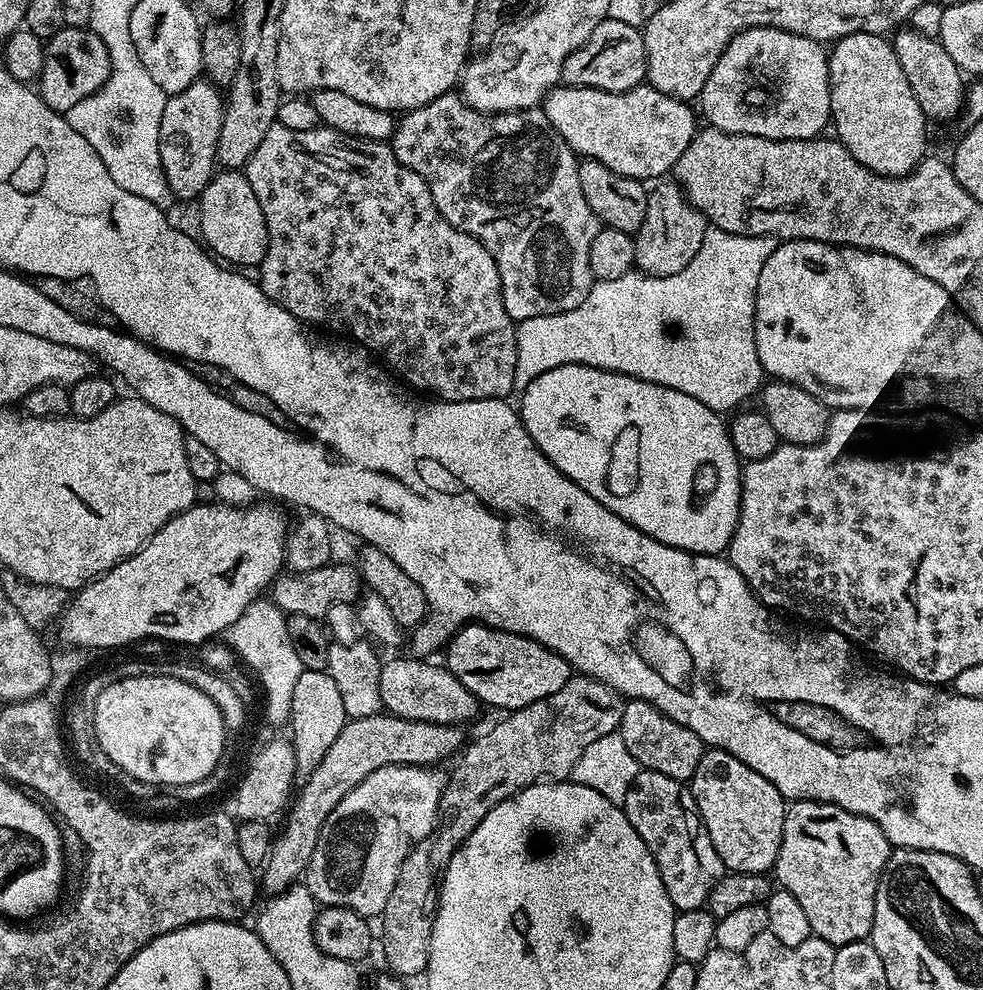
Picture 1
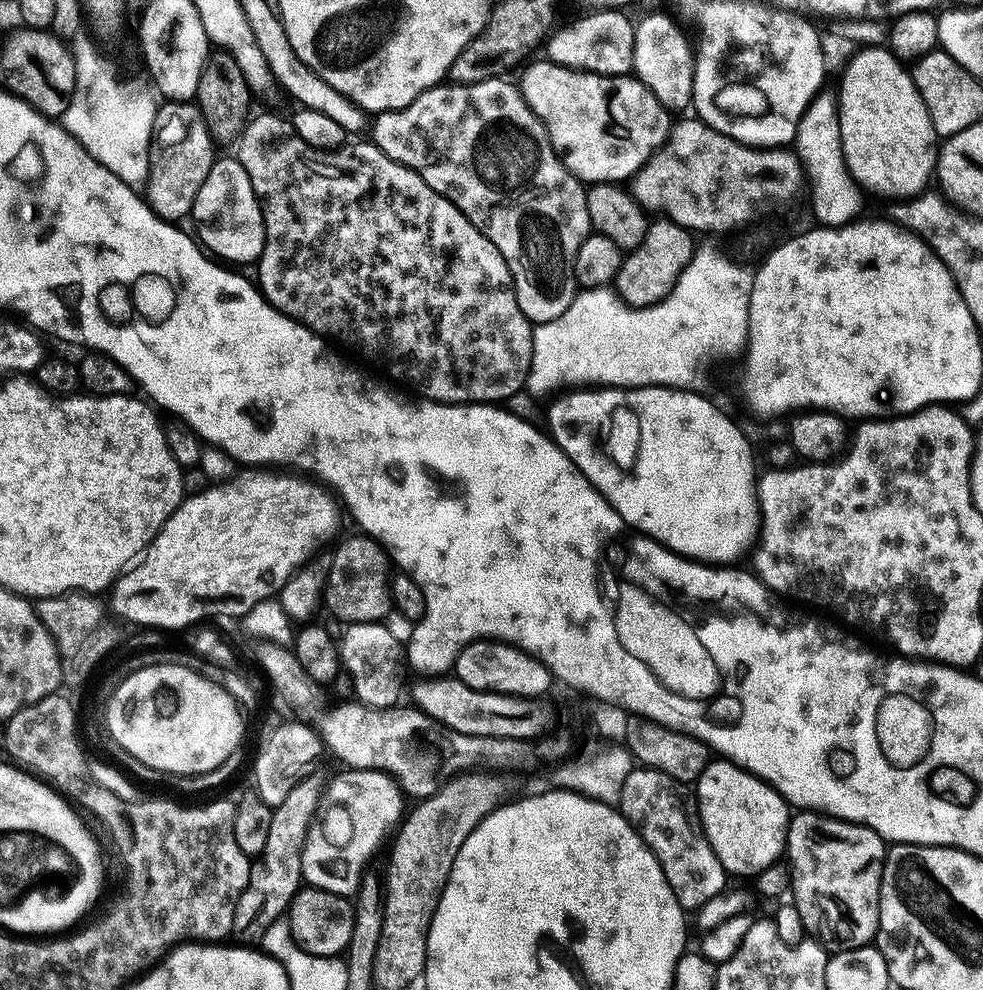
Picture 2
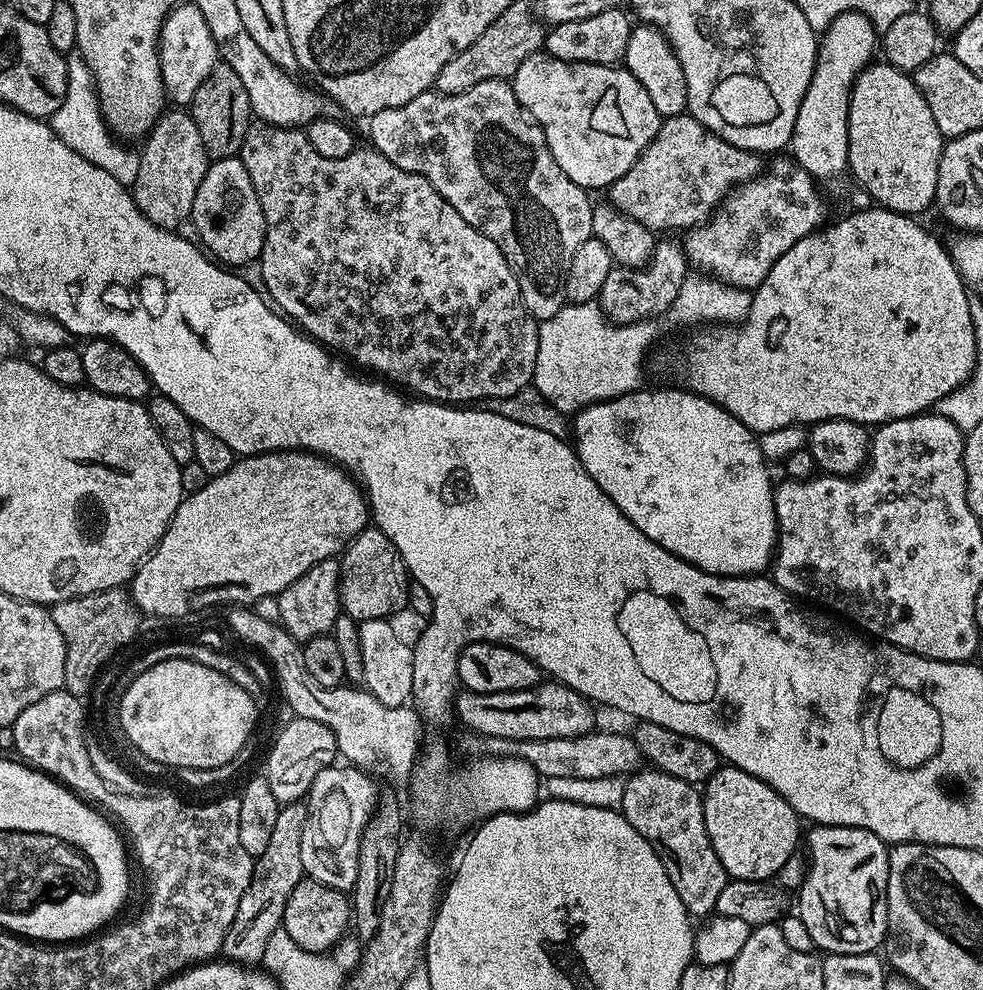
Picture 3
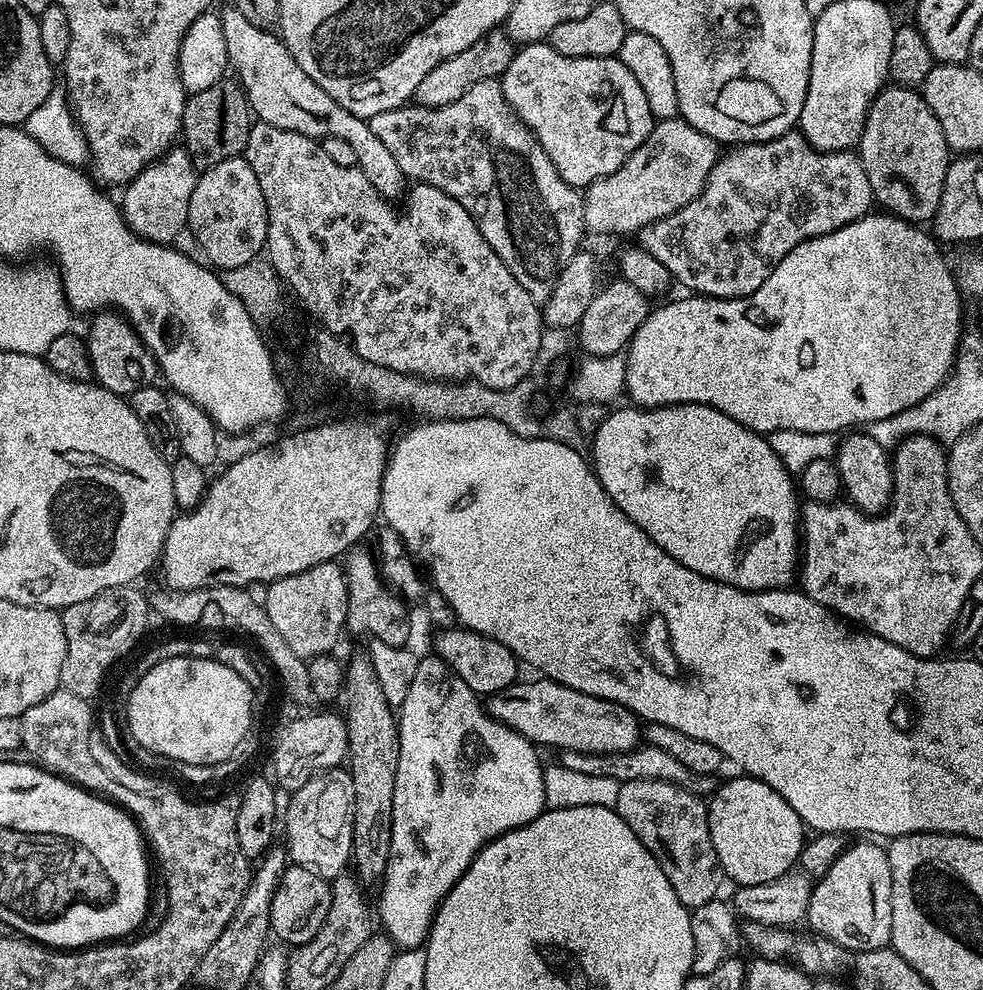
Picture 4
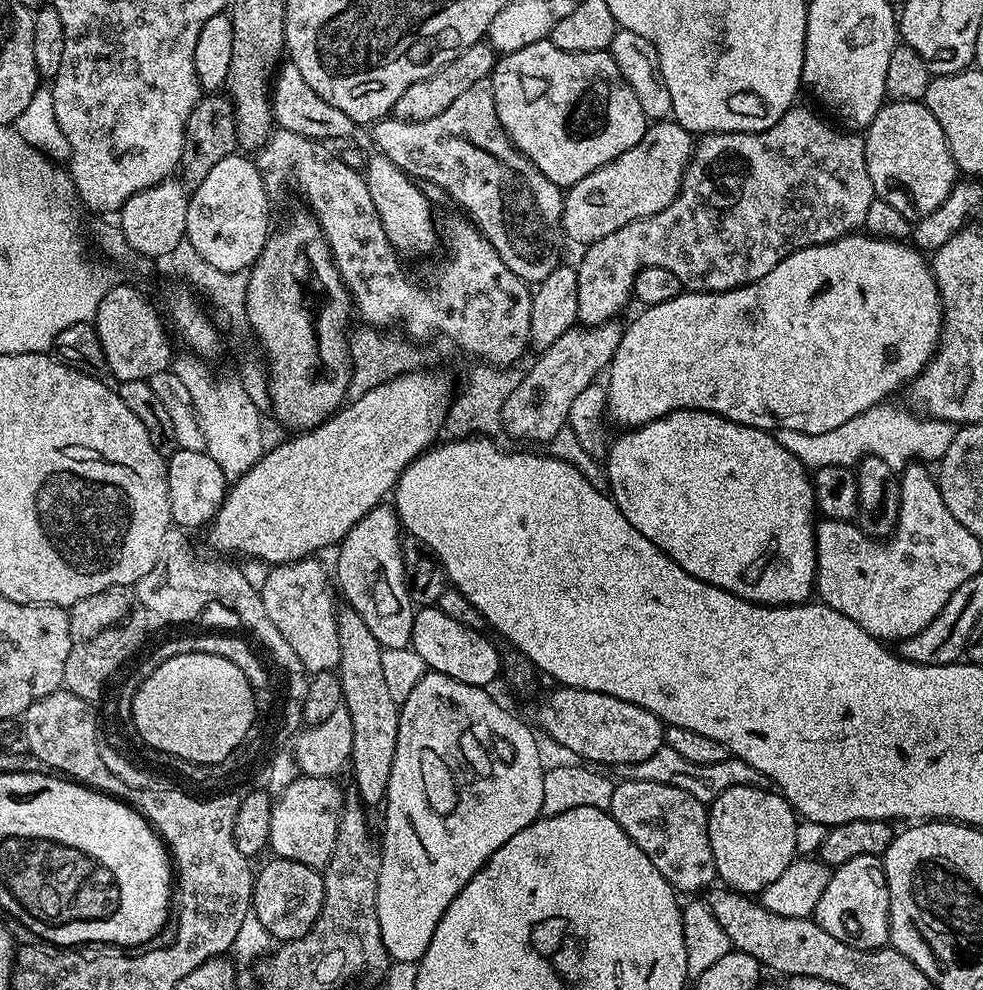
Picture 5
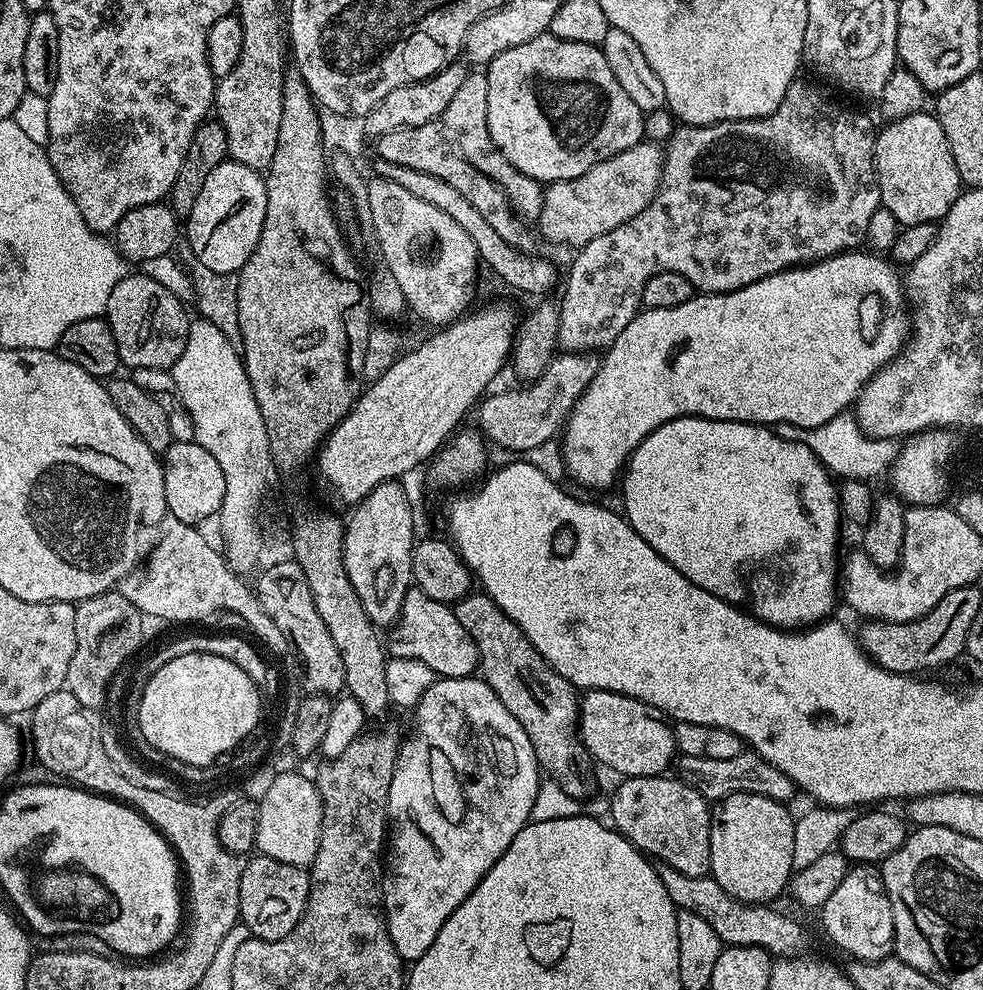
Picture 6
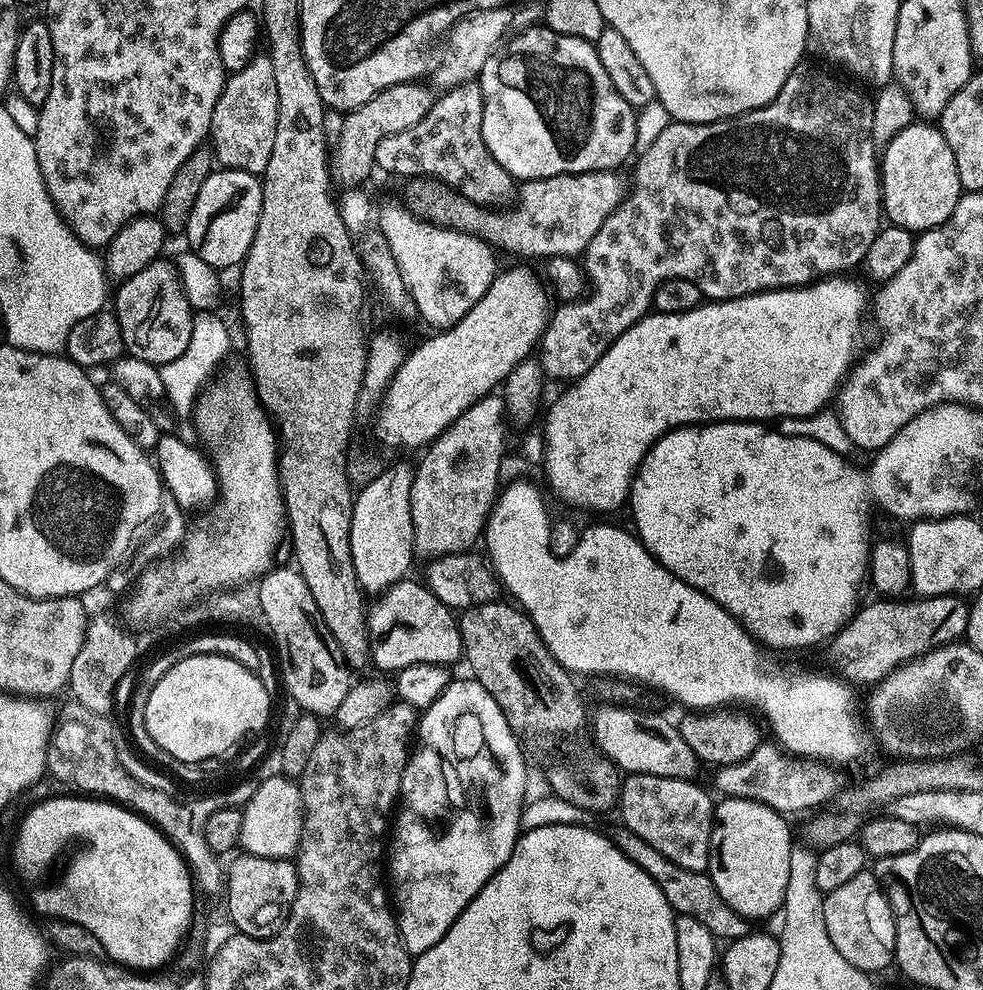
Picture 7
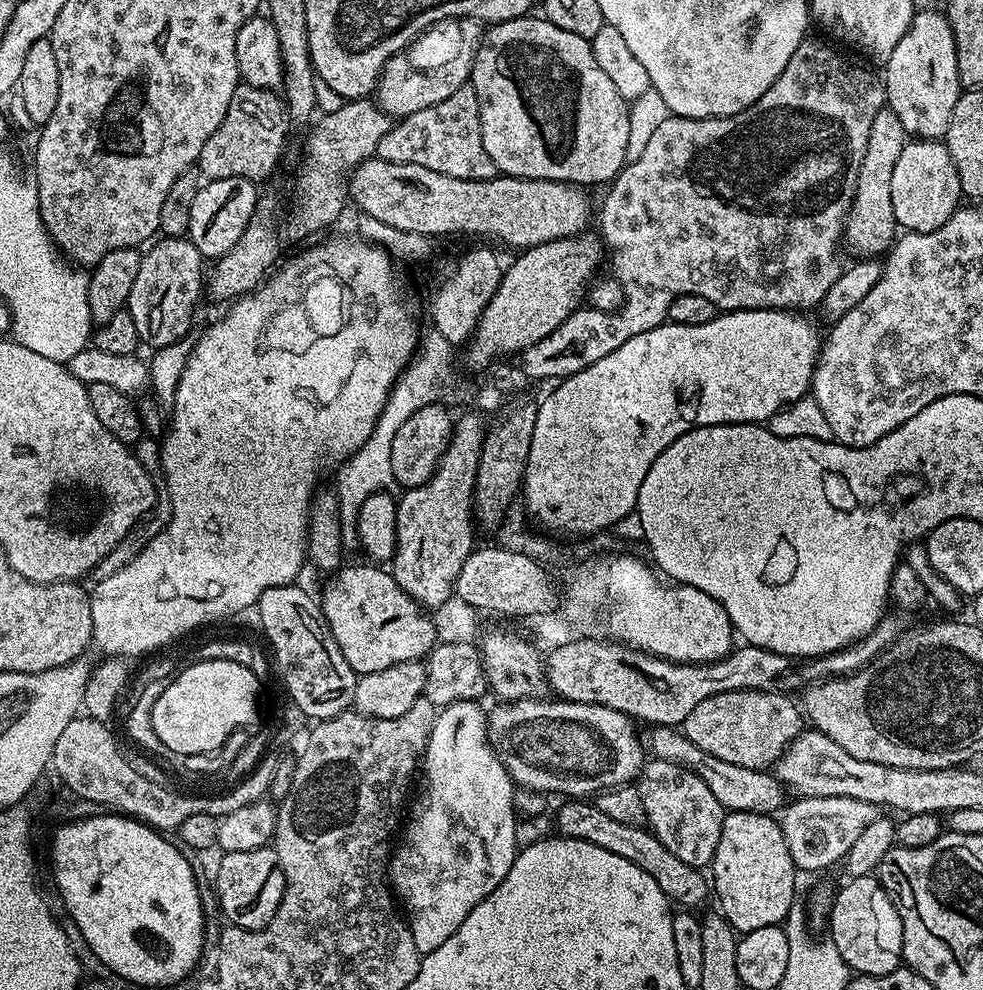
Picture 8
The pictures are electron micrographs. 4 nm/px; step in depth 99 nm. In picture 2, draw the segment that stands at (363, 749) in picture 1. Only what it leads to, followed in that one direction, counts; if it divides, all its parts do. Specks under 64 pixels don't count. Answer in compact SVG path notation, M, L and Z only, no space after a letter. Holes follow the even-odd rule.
M313 774L298 782L298 786L294 786L290 794L286 794L286 799L272 809L266 846L255 857L250 870L250 882L236 900L232 930L237 937L240 935L244 939L241 941L259 941L265 930L291 908L293 898L302 887L302 850L306 846L312 819L316 817L325 789L325 778L320 777L320 774Z

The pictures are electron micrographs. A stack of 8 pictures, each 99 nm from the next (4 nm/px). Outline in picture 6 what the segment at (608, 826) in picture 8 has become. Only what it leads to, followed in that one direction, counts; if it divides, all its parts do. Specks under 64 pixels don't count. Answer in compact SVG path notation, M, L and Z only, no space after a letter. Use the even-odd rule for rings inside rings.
M660 864L658 868L662 878L662 886L666 886L666 894L670 894L670 902L681 912L698 914L698 918L706 918L710 926L714 926L714 934L718 934L724 946L758 946L766 950L773 958L800 958L804 952L804 930L796 920L775 912L772 906L763 904L743 904L734 899L711 875L687 876L674 870L669 864Z

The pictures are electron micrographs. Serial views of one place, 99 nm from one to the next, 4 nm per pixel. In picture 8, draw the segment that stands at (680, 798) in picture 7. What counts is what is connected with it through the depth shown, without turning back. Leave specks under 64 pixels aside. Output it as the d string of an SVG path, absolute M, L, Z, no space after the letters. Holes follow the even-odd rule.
M648 758L644 761L638 777L638 789L642 798L647 827L674 854L690 866L701 870L707 869L714 858L718 838L722 838L722 822L726 810L714 798L710 786L698 778L688 768L674 762Z

